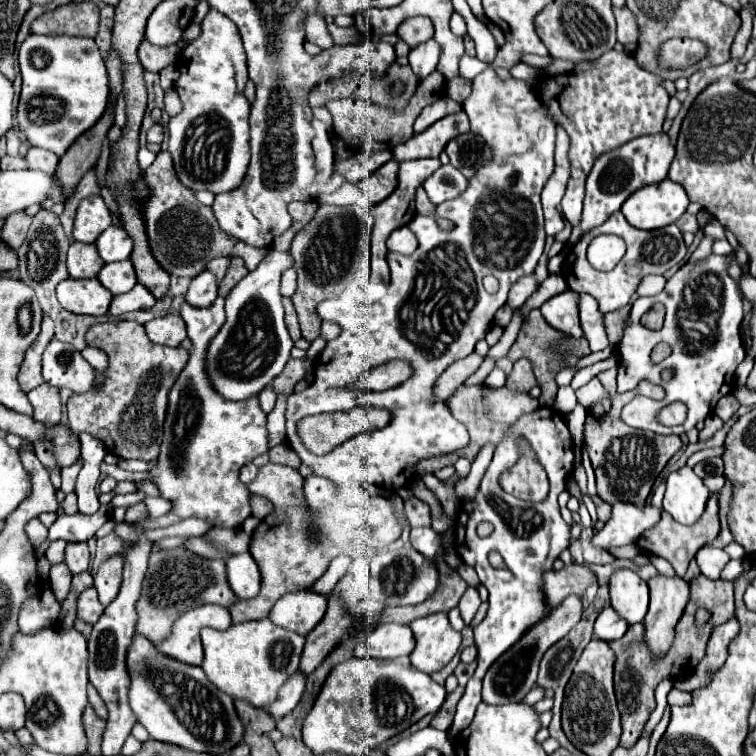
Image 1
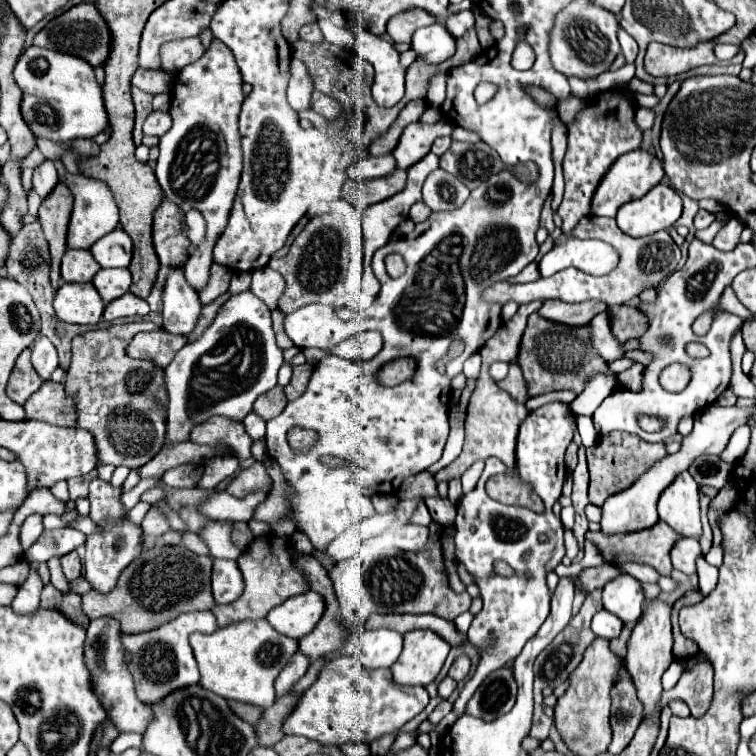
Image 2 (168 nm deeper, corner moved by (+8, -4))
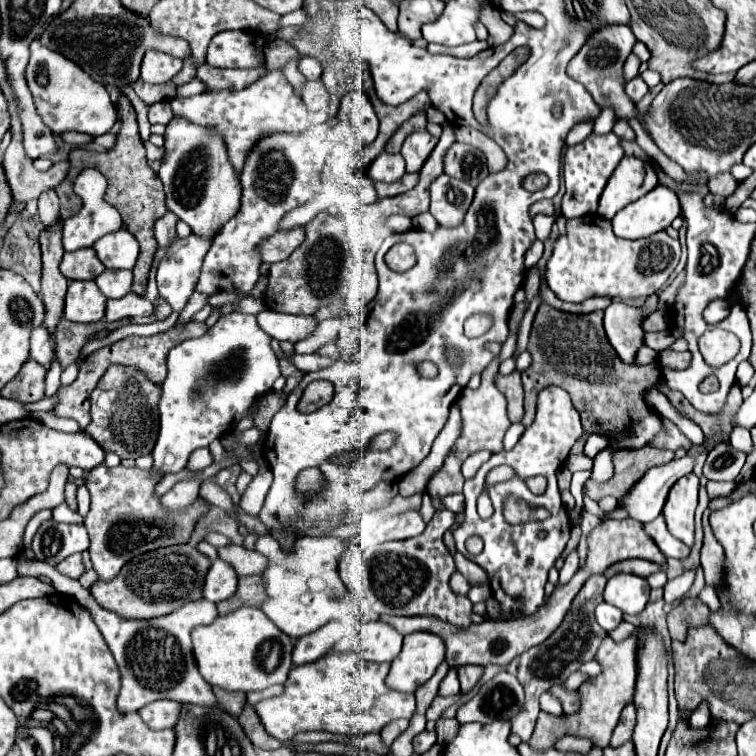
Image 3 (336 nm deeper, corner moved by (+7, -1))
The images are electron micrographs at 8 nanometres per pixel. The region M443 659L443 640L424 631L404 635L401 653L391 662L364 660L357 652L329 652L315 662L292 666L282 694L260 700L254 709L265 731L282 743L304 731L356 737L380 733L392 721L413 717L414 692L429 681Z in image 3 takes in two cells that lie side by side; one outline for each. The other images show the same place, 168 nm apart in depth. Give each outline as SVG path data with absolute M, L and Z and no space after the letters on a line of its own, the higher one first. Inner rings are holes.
M424 631L404 635L401 653L391 661L386 686L414 693L435 674L443 659L446 659L446 646L439 636Z
M329 652L315 662L292 666L281 695L254 704L255 712L265 731L280 742L287 742L295 734L304 731L321 731L342 736L361 737L380 733L385 725L397 719L410 719L416 710L414 693L391 690L385 683L391 662L364 660L357 652Z

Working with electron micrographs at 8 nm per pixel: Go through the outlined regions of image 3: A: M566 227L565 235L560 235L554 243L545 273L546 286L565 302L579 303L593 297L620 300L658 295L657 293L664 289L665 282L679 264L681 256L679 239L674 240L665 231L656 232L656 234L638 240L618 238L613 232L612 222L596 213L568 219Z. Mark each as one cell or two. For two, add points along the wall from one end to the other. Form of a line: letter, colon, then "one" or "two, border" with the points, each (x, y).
A: one

